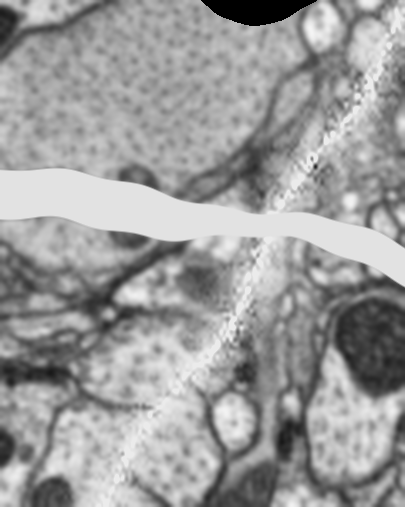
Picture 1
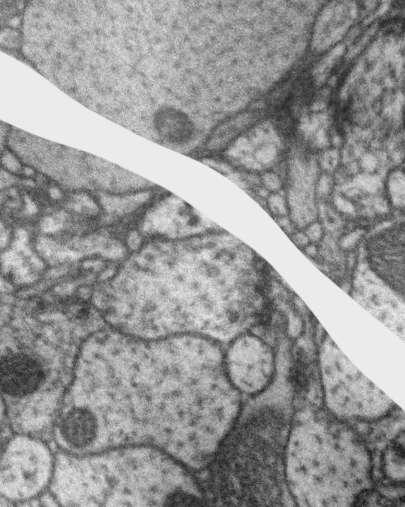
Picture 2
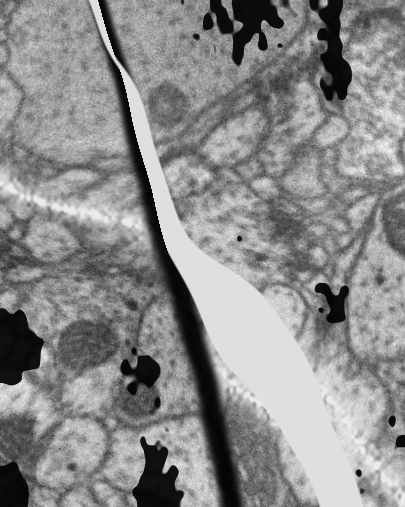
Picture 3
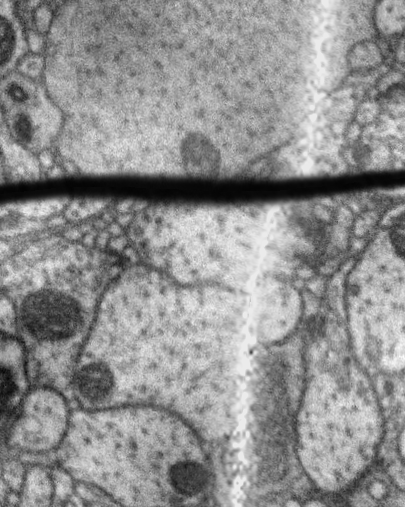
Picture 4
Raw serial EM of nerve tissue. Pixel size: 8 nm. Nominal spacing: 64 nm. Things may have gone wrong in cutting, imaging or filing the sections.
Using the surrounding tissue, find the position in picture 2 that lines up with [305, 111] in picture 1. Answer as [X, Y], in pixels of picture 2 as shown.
[348, 33]

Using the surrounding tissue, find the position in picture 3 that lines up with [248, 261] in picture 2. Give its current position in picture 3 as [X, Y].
[260, 218]

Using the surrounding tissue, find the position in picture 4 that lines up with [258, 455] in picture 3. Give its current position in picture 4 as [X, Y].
[276, 431]

